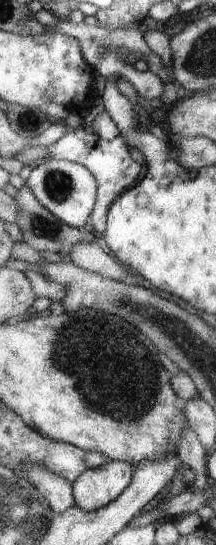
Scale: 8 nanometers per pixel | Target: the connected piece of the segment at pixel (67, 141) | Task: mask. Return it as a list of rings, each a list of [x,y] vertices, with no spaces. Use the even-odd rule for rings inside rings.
[[[78,125],[76,128],[70,128],[56,142],[49,144],[46,150],[48,151],[48,158],[78,163],[89,169],[94,176],[97,176],[97,203],[90,211],[88,226],[101,236],[102,230],[105,230],[105,223],[108,222],[109,207],[112,206],[114,200],[121,196],[124,190],[130,188],[130,184],[140,174],[140,166],[130,158],[125,140],[117,136],[110,141],[105,141],[97,138],[96,134],[87,127]]]

